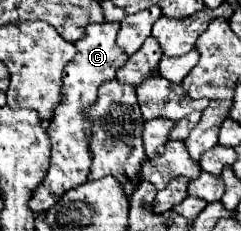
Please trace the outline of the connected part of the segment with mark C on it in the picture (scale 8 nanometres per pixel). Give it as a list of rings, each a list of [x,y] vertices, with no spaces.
[[[91,23],[85,29],[85,35],[79,41],[75,41],[77,55],[63,71],[63,89],[61,89],[63,99],[57,105],[55,115],[47,127],[47,133],[51,133],[51,143],[53,143],[51,163],[43,185],[39,187],[39,191],[35,191],[35,197],[31,199],[31,209],[35,209],[35,213],[47,211],[55,201],[59,201],[59,197],[67,189],[85,183],[89,177],[89,169],[93,161],[89,149],[93,123],[85,115],[85,111],[95,103],[97,89],[103,83],[115,79],[115,71],[123,67],[125,61],[129,59],[129,55],[123,53],[123,49],[119,49],[115,43],[117,31],[119,31],[119,23]]]

